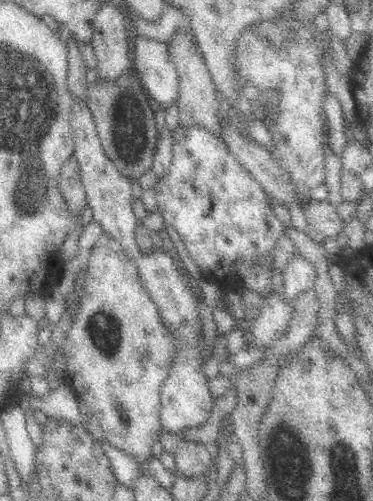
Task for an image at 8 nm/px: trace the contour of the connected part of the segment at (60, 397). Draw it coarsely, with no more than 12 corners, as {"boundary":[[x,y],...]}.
{"boundary":[[71,386],[54,388],[34,405],[47,416],[86,428]]}

